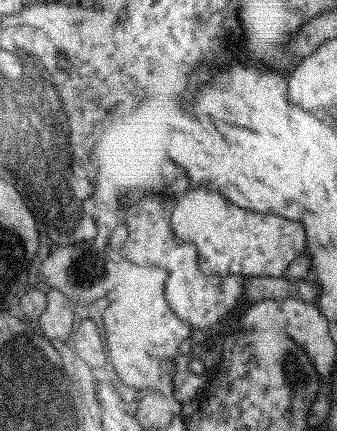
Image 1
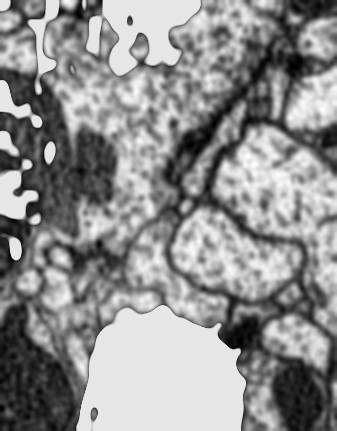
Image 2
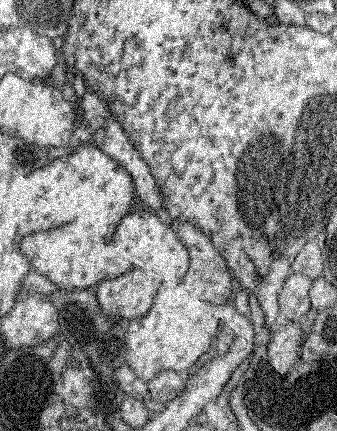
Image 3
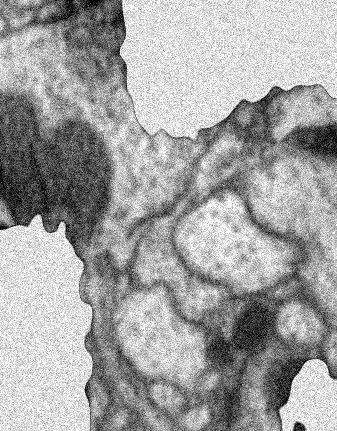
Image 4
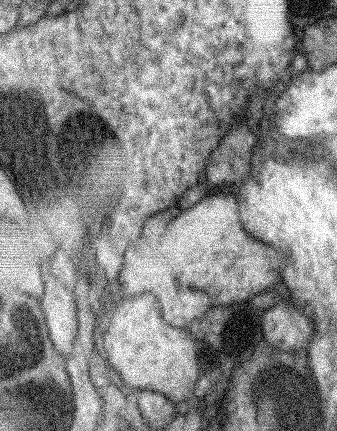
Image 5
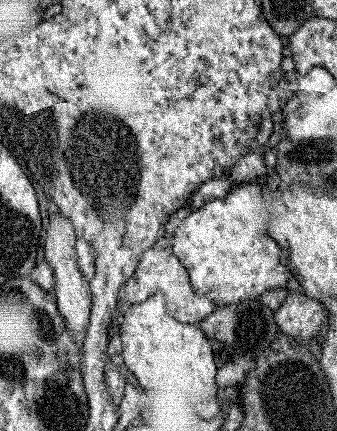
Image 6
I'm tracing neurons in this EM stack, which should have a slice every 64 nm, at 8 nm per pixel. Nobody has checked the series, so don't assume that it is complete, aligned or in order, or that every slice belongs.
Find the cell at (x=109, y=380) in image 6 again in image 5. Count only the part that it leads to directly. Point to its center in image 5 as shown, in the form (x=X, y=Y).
(x=99, y=372)

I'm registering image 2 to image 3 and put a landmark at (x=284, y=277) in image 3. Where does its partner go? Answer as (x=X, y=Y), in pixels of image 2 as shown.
(x=69, y=265)

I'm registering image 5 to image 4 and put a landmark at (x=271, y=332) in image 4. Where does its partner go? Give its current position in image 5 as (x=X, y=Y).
(x=260, y=339)

